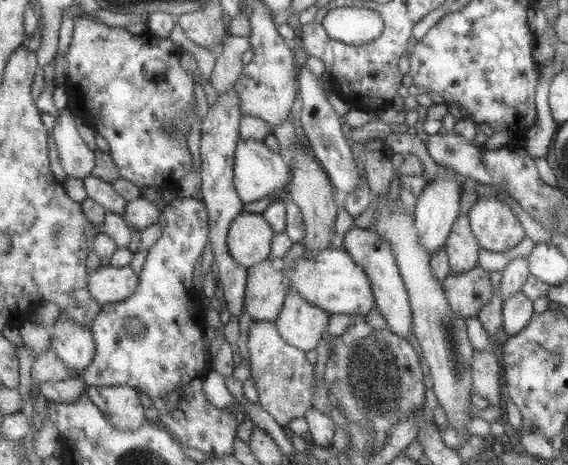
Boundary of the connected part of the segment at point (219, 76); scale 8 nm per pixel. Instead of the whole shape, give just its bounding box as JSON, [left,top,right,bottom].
[212,35,253,93]

